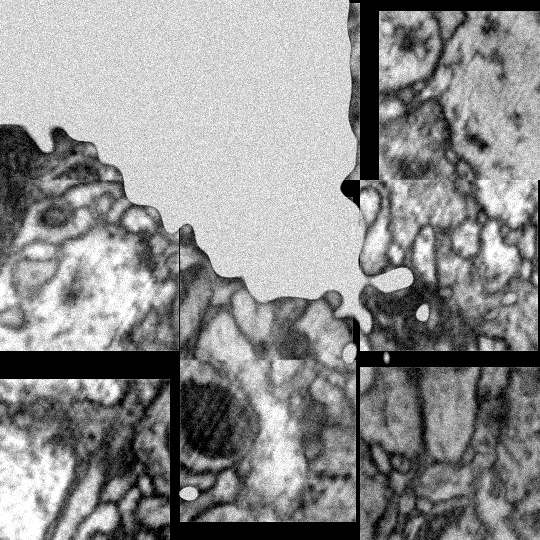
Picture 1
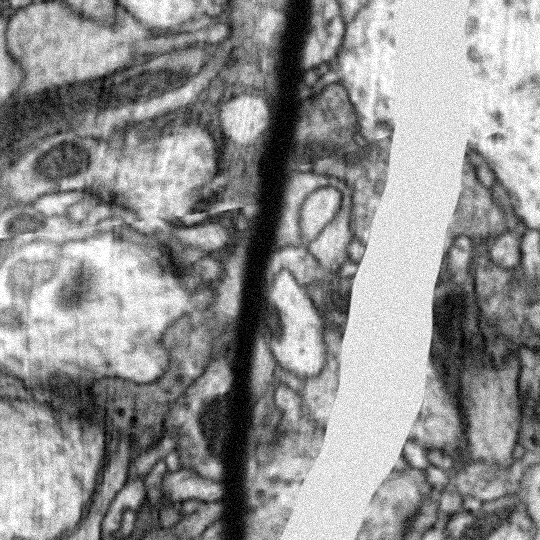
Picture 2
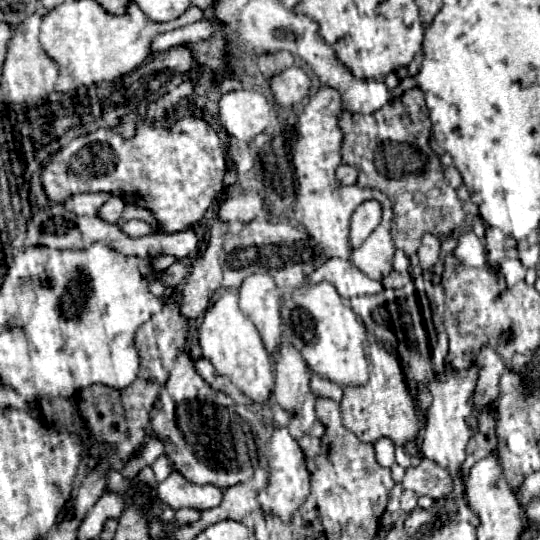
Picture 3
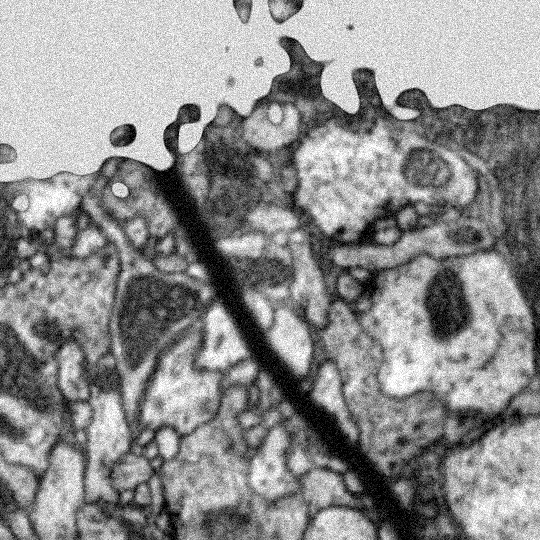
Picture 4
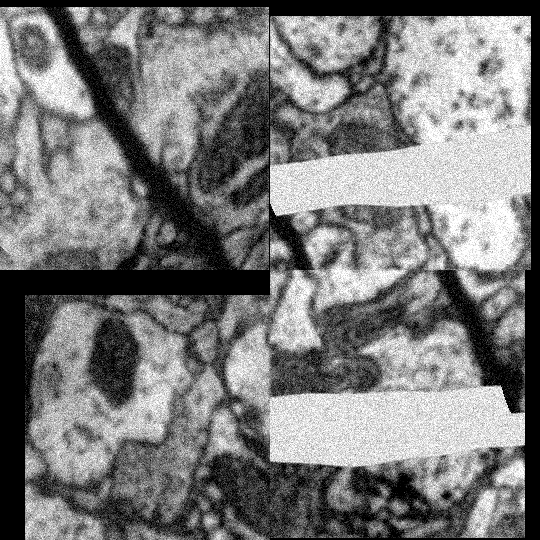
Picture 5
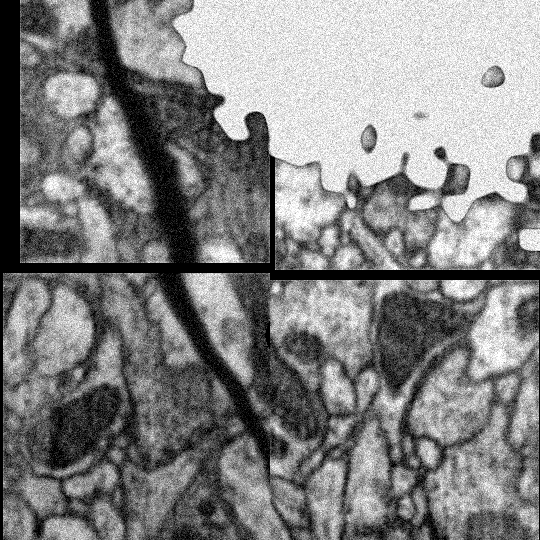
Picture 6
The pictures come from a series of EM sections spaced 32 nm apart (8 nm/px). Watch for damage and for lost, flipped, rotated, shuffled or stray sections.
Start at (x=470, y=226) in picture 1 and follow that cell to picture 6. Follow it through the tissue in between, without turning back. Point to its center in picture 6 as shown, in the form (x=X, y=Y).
(x=346, y=258)

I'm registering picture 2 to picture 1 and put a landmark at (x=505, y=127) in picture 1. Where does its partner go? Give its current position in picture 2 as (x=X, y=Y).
(x=487, y=125)

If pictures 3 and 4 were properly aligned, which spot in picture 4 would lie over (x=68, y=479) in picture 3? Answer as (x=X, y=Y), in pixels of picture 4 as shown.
(x=450, y=490)

